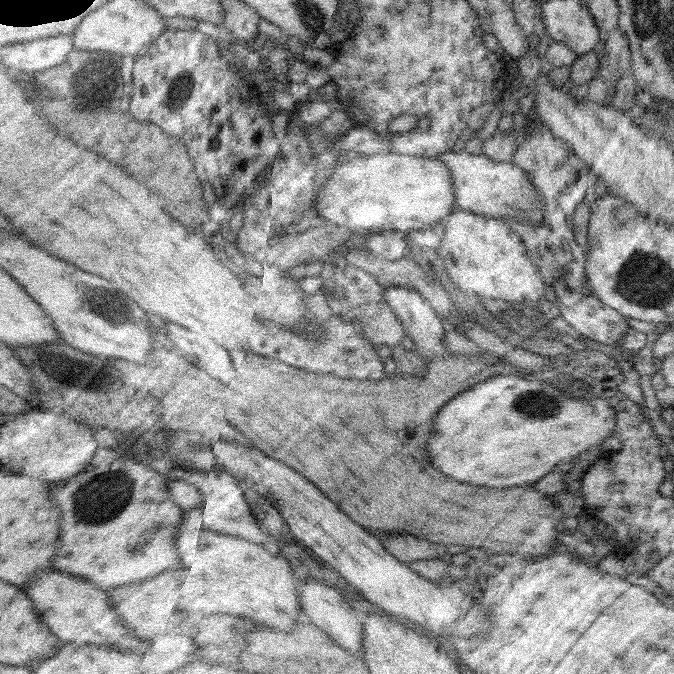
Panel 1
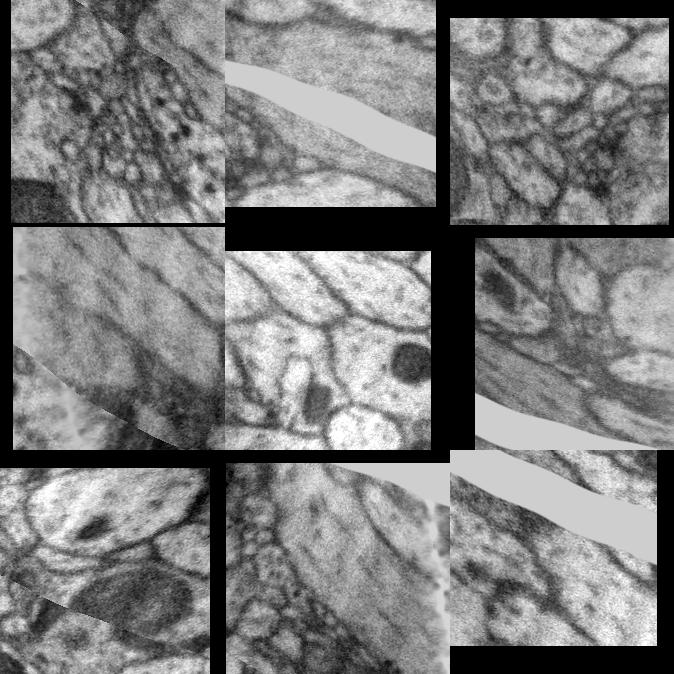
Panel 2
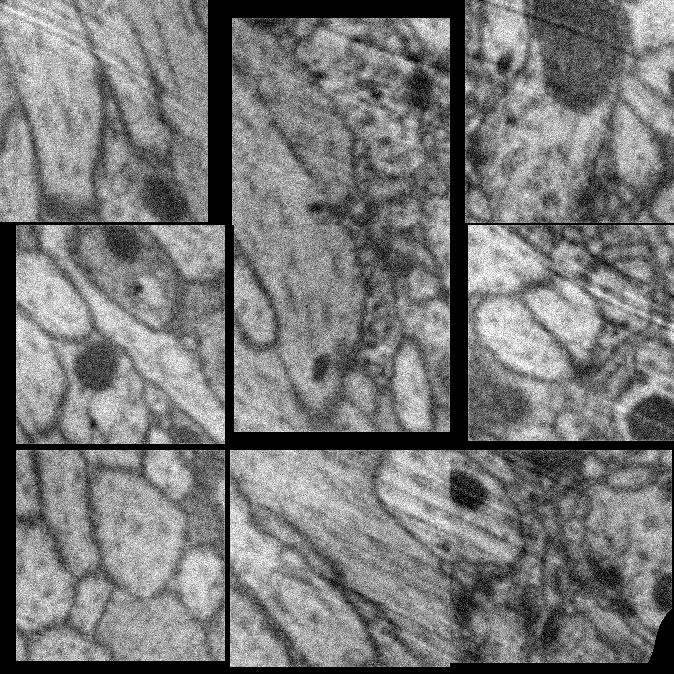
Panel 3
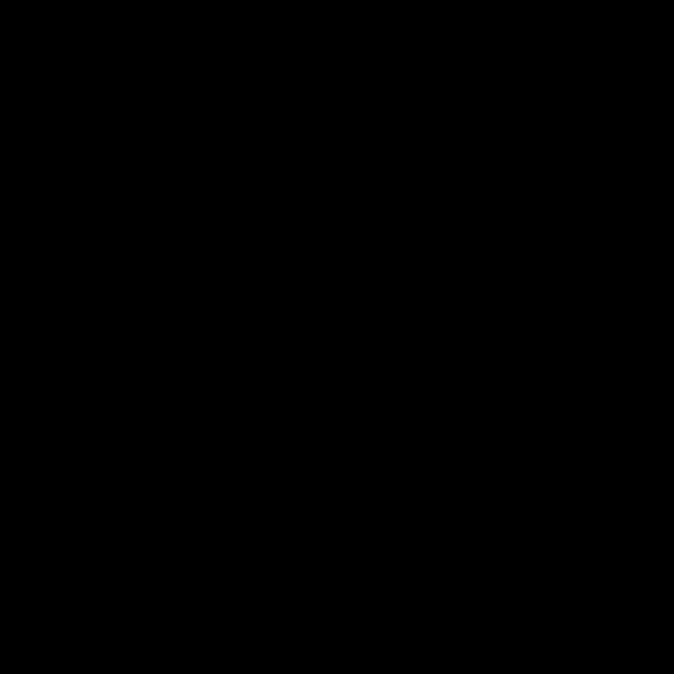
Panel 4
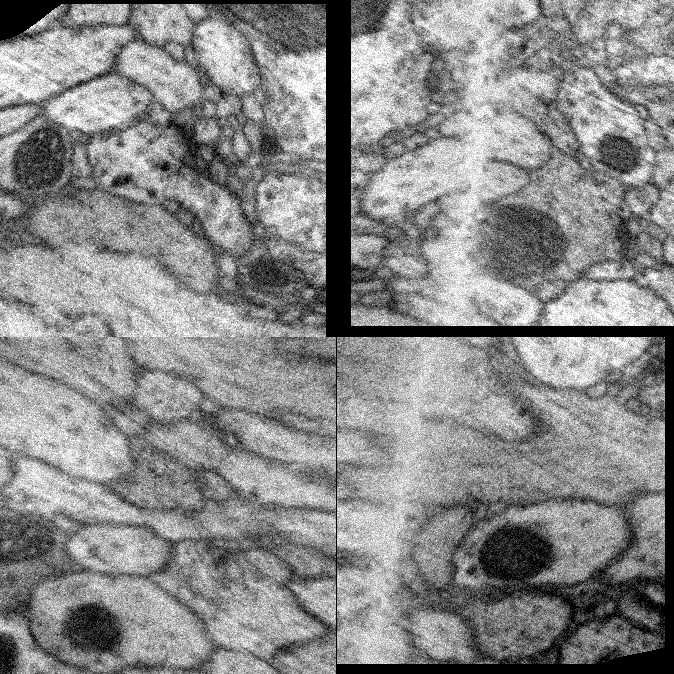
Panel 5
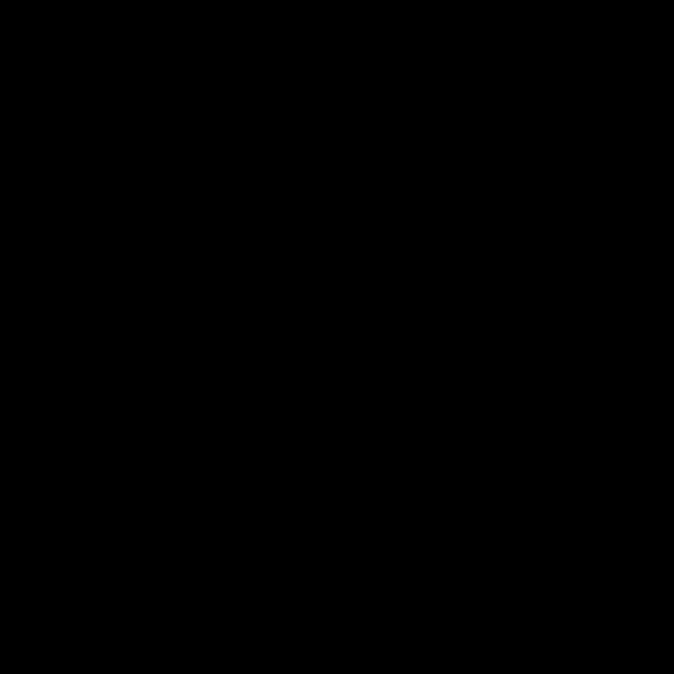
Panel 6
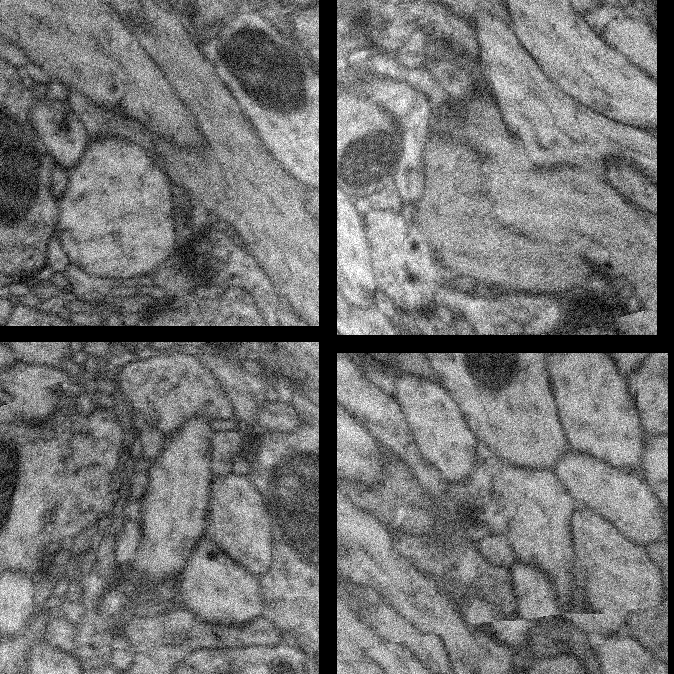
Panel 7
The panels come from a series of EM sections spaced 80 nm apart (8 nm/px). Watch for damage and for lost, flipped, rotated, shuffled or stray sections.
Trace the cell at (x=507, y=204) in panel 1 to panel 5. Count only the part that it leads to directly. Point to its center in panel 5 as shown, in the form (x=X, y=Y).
(x=510, y=136)

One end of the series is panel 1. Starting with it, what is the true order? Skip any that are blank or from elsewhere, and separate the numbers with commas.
1, 3, 2, 5, 7

